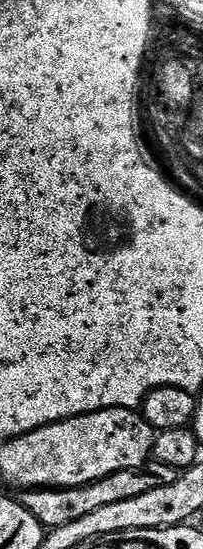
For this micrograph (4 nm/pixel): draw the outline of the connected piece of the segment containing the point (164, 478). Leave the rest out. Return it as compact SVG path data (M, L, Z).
M152 459L144 468L117 471L105 479L88 485L78 485L68 489L29 489L22 494L21 500L33 515L33 519L40 521L44 530L50 531L57 527L65 527L65 523L74 523L101 507L121 503L125 499L134 499L137 495L145 495L145 491L154 491L157 487L166 487L168 483L173 483L176 476L177 470L173 467L165 467L165 463Z

